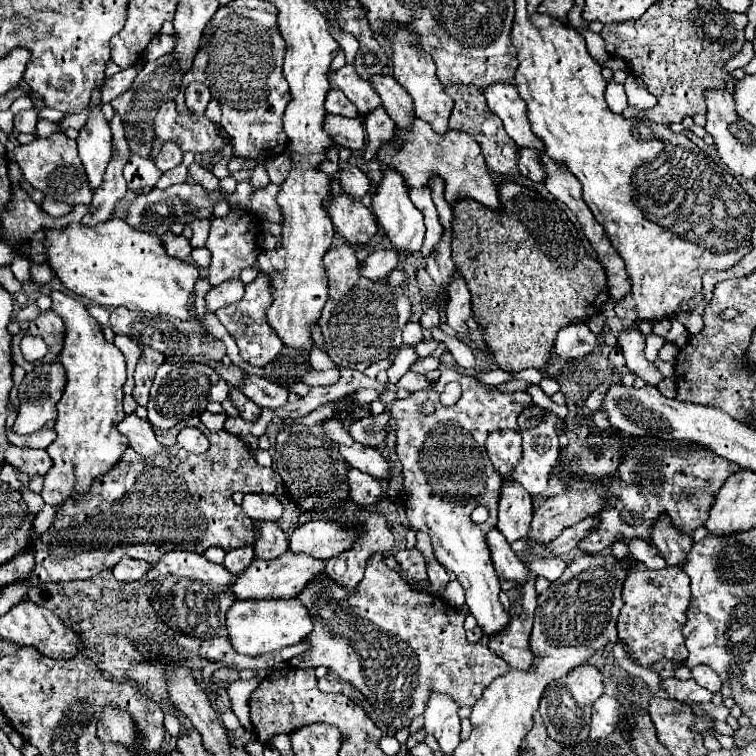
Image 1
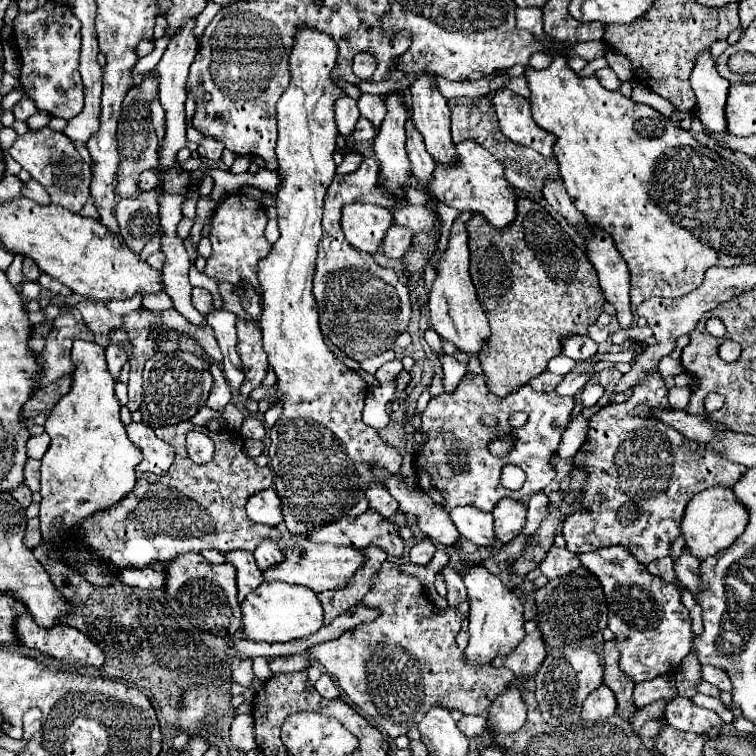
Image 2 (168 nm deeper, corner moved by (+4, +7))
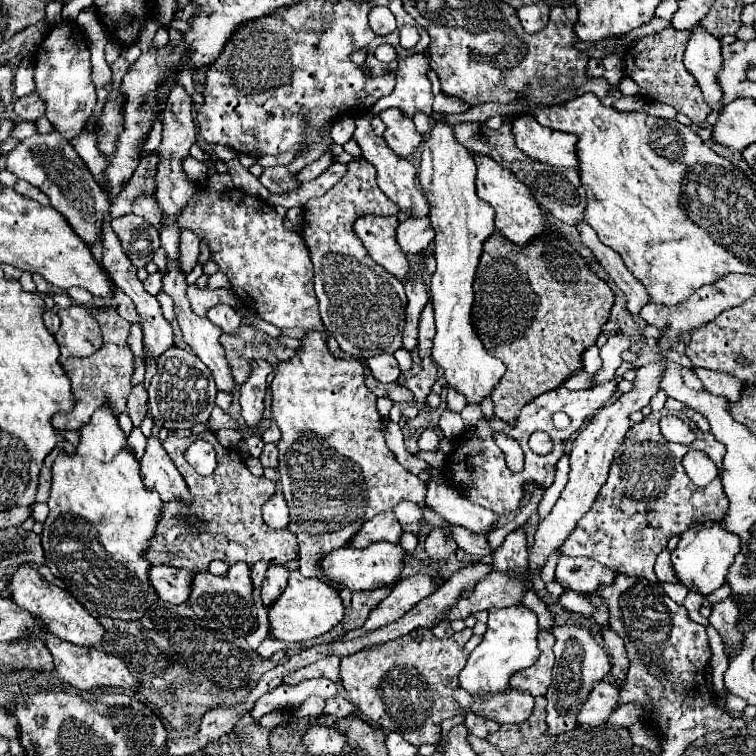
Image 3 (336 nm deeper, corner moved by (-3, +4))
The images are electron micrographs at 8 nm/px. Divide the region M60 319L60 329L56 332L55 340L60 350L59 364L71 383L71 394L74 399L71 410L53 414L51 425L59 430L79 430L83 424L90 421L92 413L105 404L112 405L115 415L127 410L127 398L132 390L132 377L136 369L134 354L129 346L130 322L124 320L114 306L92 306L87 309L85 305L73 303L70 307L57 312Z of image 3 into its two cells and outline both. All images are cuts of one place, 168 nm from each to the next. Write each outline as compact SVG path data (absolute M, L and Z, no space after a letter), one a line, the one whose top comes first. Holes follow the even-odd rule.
M73 303L57 315L61 322L55 335L60 365L69 358L87 358L102 348L100 325L85 305Z
M92 306L89 311L100 325L102 348L87 358L69 358L64 362L63 370L70 380L74 402L71 410L53 414L51 425L55 429L79 430L106 401L112 405L115 415L127 410L127 398L133 387L132 377L136 369L134 354L129 346L131 324L120 316L114 306Z

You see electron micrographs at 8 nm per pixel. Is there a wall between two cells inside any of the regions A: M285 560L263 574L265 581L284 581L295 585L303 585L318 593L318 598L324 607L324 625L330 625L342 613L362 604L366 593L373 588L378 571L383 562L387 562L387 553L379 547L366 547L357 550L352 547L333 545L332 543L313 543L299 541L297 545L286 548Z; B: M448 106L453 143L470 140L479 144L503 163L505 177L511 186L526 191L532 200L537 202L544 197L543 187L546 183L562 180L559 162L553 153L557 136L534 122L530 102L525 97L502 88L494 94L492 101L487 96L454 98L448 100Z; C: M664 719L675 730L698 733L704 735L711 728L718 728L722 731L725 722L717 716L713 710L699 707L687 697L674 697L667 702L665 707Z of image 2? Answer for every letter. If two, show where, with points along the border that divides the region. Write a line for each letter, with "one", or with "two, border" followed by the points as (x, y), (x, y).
A: two, border (363, 550), (362, 553), (367, 558), (364, 565), (342, 589), (328, 589), (318, 593)
B: two, border (492, 101), (499, 129), (510, 140), (534, 149), (545, 156), (553, 156)
C: one

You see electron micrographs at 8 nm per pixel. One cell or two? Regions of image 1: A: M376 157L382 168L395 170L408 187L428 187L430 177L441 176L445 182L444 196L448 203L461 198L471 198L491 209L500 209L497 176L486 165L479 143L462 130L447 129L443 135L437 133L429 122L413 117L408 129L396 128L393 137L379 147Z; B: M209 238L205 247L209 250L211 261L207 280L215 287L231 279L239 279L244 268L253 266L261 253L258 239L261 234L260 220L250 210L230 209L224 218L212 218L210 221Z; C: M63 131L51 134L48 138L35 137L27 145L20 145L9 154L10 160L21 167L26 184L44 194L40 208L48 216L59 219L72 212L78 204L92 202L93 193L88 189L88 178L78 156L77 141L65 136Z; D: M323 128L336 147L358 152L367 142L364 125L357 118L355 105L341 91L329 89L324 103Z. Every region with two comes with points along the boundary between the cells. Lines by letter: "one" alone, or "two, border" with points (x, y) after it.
A: one
B: one
C: two, border (44, 197), (51, 196), (73, 206)
D: two, border (326, 113), (340, 114), (350, 118), (356, 117)

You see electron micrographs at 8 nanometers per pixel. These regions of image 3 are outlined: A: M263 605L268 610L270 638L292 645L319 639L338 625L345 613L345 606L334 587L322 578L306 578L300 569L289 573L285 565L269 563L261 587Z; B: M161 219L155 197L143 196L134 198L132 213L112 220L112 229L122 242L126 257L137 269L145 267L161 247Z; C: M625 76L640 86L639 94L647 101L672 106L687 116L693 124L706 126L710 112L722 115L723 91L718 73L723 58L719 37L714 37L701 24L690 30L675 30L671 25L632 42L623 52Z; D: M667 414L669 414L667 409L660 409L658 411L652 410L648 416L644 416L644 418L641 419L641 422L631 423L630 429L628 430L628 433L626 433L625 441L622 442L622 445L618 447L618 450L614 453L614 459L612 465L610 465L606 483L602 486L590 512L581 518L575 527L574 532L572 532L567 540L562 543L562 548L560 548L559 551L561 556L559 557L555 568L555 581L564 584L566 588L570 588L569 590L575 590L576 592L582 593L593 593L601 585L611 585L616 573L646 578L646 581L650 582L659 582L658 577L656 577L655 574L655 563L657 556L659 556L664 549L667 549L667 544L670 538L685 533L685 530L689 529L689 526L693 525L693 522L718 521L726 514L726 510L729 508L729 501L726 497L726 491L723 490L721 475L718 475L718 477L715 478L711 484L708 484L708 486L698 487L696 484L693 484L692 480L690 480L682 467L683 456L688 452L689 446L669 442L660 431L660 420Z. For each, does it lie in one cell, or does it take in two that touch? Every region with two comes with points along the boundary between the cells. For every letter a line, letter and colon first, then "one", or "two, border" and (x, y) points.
A: two, border (289, 573), (287, 584), (267, 609)
B: two, border (132, 213), (143, 217), (158, 229)
C: two, border (692, 31), (684, 48), (682, 61), (684, 67), (701, 91), (705, 103), (712, 111)
D: two, border (561, 555), (591, 557), (609, 567), (615, 573)

